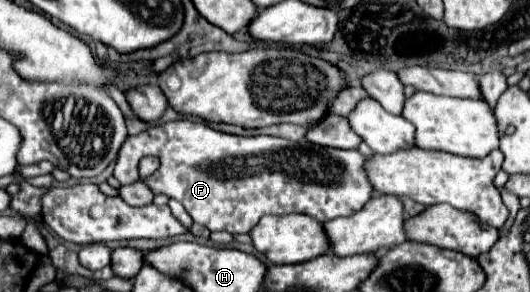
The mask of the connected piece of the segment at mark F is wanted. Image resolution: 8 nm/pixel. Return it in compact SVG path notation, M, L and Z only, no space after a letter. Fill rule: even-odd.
M187 119L161 123L145 133L125 139L123 147L119 149L113 173L121 185L129 185L139 179L139 161L147 155L153 155L161 161L159 169L145 179L151 191L155 195L165 193L167 197L183 203L193 221L205 225L209 231L249 233L263 215L287 215L287 213L305 213L317 219L319 223L325 223L335 217L353 215L373 197L373 185L369 183L369 177L365 173L365 157L359 151L321 147L311 145L309 141L297 143L271 135L241 137Z

